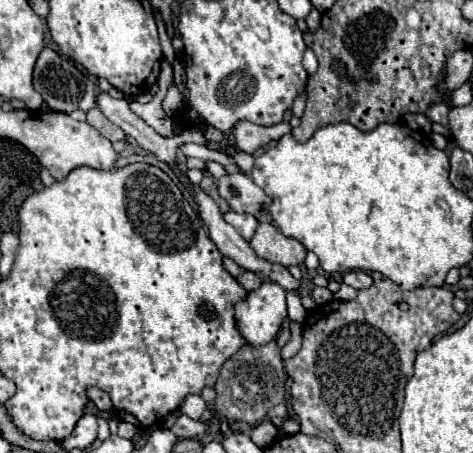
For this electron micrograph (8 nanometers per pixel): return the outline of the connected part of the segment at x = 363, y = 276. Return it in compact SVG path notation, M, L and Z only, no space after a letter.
M350 271L350 273L344 273L344 283L354 289L364 289L372 285L372 277L364 271Z

